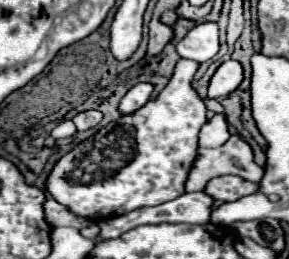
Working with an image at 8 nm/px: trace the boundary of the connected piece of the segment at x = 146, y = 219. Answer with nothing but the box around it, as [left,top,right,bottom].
[101,191,213,241]

